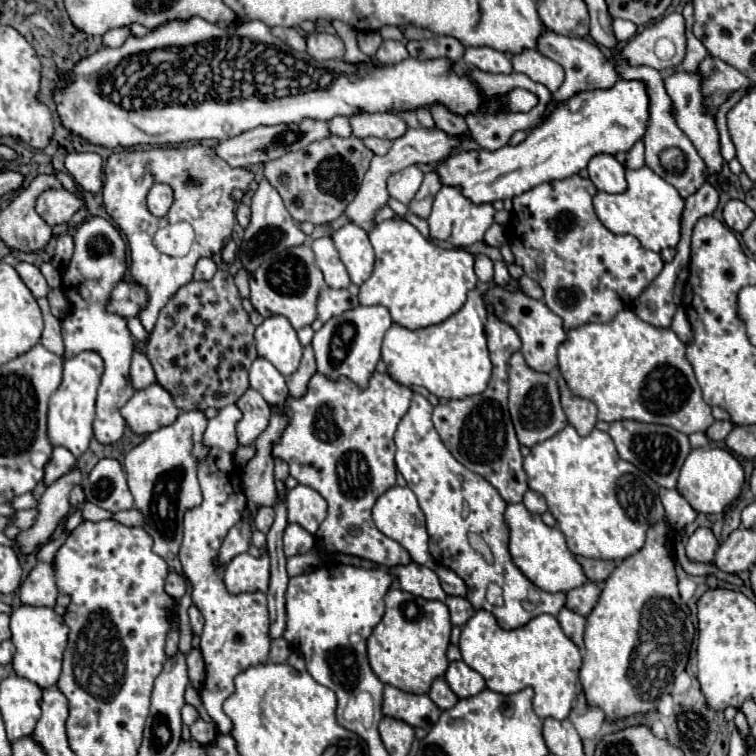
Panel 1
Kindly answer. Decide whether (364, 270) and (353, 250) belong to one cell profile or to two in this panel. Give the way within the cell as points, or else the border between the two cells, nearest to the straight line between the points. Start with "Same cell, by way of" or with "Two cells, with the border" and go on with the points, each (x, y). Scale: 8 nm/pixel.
Same cell, by way of (356, 260)

